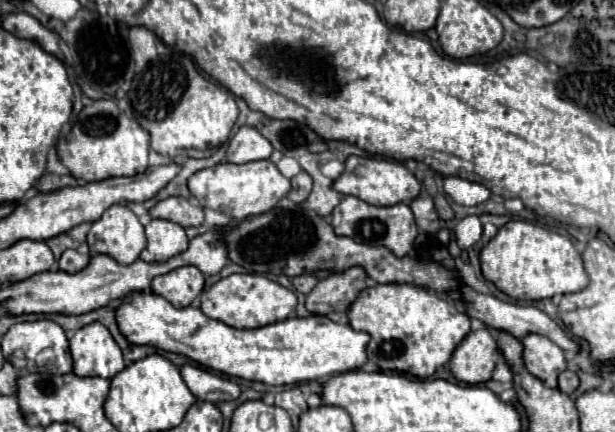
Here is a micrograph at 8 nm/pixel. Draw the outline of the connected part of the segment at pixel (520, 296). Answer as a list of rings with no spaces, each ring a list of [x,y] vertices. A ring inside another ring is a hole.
[[[512,219],[498,229],[496,237],[482,249],[480,267],[486,281],[516,301],[540,301],[556,293],[576,293],[588,287],[588,275],[572,241],[560,233],[528,221]]]

